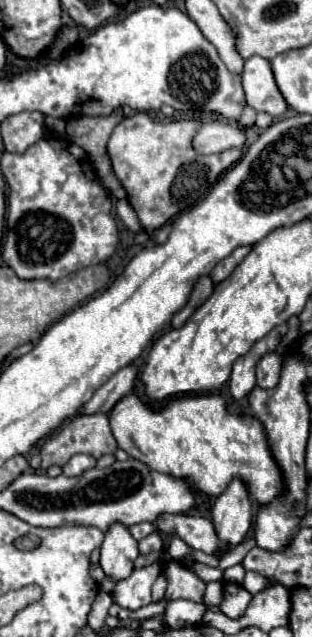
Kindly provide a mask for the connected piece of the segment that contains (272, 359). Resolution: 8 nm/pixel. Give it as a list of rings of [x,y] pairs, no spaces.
[[[267,353],[257,363],[257,387],[269,389],[279,383],[279,369],[281,369],[281,357],[275,353]]]

